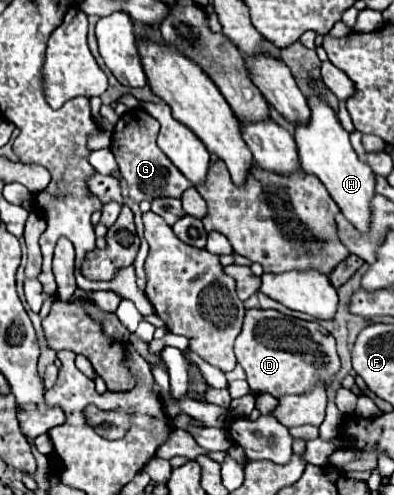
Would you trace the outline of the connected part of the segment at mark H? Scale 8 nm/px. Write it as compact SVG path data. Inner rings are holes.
M315 95L307 97L307 103L311 109L311 119L305 125L297 125L293 135L301 169L319 177L333 201L339 205L341 213L353 223L357 231L369 233L369 201L375 189L375 173L367 167L367 163L359 161L355 149L351 147L349 133L341 127L335 111Z

